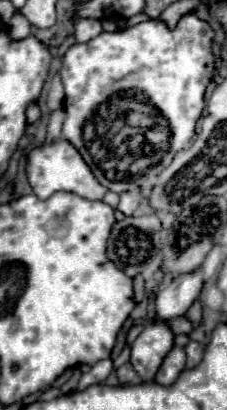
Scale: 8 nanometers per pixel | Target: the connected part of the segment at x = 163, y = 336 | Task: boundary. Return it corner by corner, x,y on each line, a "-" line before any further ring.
147,322
131,346
131,364
143,380
153,380
163,358
175,344
175,334
165,322

